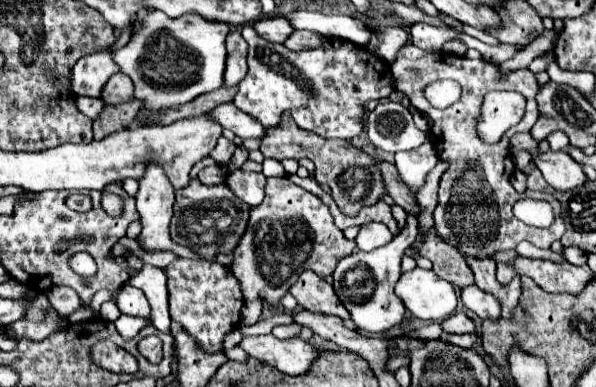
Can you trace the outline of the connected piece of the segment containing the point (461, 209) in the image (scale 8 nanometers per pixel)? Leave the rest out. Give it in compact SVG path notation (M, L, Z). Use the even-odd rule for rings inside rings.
M407 44L397 52L397 56L391 64L391 72L397 80L397 90L407 94L411 104L419 112L427 114L433 120L433 126L429 132L431 142L435 144L439 156L447 158L451 162L449 170L441 178L439 206L433 212L435 230L441 238L445 238L449 244L455 244L463 254L471 254L471 256L479 256L479 258L493 256L495 250L515 248L521 242L521 238L527 238L537 248L549 248L551 242L561 239L563 232L565 232L565 226L561 220L555 220L555 224L551 228L541 230L541 228L527 226L513 216L513 204L521 198L551 200L557 216L561 216L559 214L559 200L555 196L551 196L549 192L523 192L523 194L519 194L511 186L513 160L509 154L509 138L515 132L519 132L519 128L531 128L539 116L537 102L535 102L535 94L539 90L539 84L537 84L533 72L529 72L527 68L515 70L507 78L507 80L515 80L515 82L507 84L507 82L497 80L499 68L491 62L469 60L469 58L461 58L455 54L447 54L447 52L425 52L425 50L415 48L413 44ZM419 64L421 64L421 72L419 72ZM441 78L457 80L461 84L461 90L463 90L461 98L445 110L433 108L421 90L421 86L427 86L433 80L441 80ZM495 90L521 92L527 98L527 112L525 112L523 120L503 136L503 140L499 144L491 146L491 144L479 142L479 138L475 134L475 116L481 110L483 96L487 92ZM467 200L485 200L485 202L467 202Z

